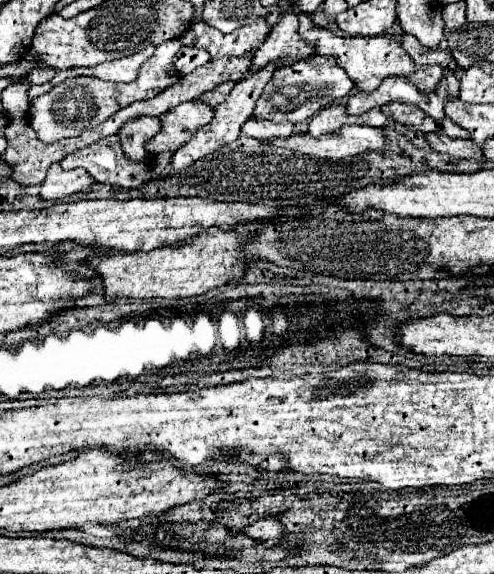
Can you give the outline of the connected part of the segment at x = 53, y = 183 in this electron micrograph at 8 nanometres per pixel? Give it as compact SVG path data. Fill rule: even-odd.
M55 162L49 166L47 176L41 184L41 198L43 200L61 200L65 196L85 190L89 184L93 184L93 178L89 178L89 174L85 174L83 168L75 168L75 170L65 172Z

